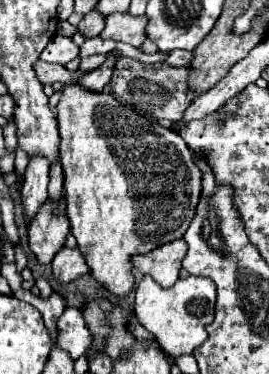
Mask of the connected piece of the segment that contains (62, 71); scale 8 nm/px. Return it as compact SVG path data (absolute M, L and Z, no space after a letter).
M37 61L35 63L35 71L37 71L37 77L41 83L71 83L71 81L77 81L83 73L77 71L69 71L65 65L59 65L59 63L45 63L45 61Z

